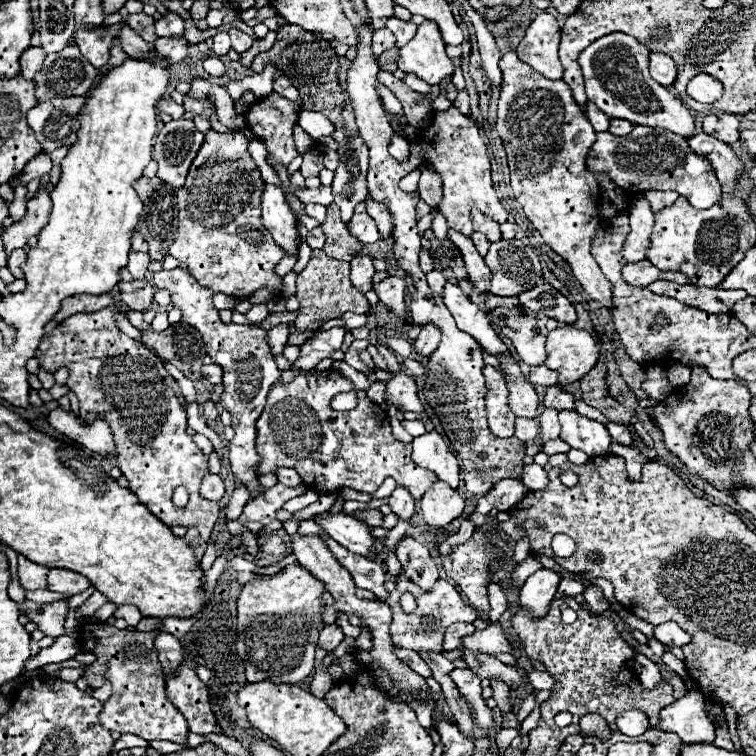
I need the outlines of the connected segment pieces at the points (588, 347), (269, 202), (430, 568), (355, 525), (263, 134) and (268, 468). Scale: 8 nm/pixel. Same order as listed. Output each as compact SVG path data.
M558 326L546 338L546 366L560 374L562 386L578 382L586 376L598 360L596 340L576 326Z
M264 184L262 194L262 222L272 234L274 242L286 252L294 252L300 244L300 234L296 228L296 218L284 200L280 186Z
M402 536L402 540L398 542L398 550L396 556L406 572L406 576L420 584L422 590L430 590L434 580L438 578L438 566L434 564L434 560L430 558L430 550L416 542L412 536Z
M320 514L314 518L330 538L334 538L340 546L344 546L346 550L360 554L360 556L370 556L374 554L374 542L376 538L372 536L370 528L346 514Z
M272 92L268 94L266 98L260 98L256 100L254 104L248 106L248 110L244 112L244 118L246 118L246 128L252 130L252 134L256 138L260 138L268 150L268 158L274 162L274 164L290 164L296 156L298 156L298 150L296 150L296 144L294 144L294 126L298 124L298 112L306 108L304 104L304 98L298 98L296 102L294 100L288 100L284 96L280 96L278 92Z
M336 370L314 372L310 376L296 376L290 384L274 384L272 390L268 392L266 408L256 422L256 430L258 430L256 452L260 454L260 462L256 464L256 470L260 474L270 474L278 468L294 468L294 470L298 470L302 482L306 486L314 488L318 494L338 492L344 486L374 494L380 488L380 484L384 482L384 478L392 476L392 478L396 478L397 485L404 486L413 498L420 500L422 494L428 490L428 486L432 486L432 482L436 482L438 478L430 470L424 470L412 462L412 458L410 458L412 444L402 444L392 436L390 420L388 420L386 412L374 402L370 408L370 400L366 396L366 392L356 392L358 406L354 410L336 412L330 408L330 400L338 392L350 392L352 388L354 388L354 384L348 378L340 376Z

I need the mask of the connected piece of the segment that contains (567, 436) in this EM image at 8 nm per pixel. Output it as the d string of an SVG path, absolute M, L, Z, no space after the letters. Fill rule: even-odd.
M576 410L560 412L560 438L566 440L572 448L586 452L590 458L608 454L608 446L612 442L604 424L590 420Z

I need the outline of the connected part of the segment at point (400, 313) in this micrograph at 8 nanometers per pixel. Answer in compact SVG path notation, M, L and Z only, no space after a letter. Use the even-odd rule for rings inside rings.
M388 276L378 286L374 286L380 302L384 302L398 318L406 318L406 312L408 312L408 306L404 302L404 288L406 284L398 276Z

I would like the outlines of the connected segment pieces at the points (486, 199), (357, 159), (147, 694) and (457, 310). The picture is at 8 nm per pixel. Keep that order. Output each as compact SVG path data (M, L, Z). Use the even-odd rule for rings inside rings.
M450 106L444 112L432 112L432 120L426 128L420 130L418 142L422 144L424 150L424 162L432 166L434 172L442 178L444 196L438 204L438 212L444 214L452 230L464 236L472 234L472 222L470 222L472 208L478 208L482 214L500 224L508 220L508 212L502 208L492 188L490 160L486 156L486 146L478 134L476 122L470 116L462 114L456 106Z
M346 106L342 110L342 118L344 118L344 126L336 128L332 138L338 144L338 156L340 156L340 164L334 172L334 182L332 182L332 194L334 194L334 204L340 208L342 212L342 220L350 222L352 214L354 214L354 206L358 202L364 202L368 196L368 188L366 188L366 170L368 170L368 150L364 146L364 140L358 134L356 122L354 122L354 114L352 108Z
M88 622L88 638L82 638L82 650L94 654L96 658L104 658L106 660L106 674L104 680L112 684L112 696L104 702L102 710L100 710L100 724L110 730L110 732L132 732L142 736L144 740L170 740L170 742L178 742L178 744L186 744L188 738L188 724L186 718L176 710L176 706L172 706L172 702L168 702L166 692L164 692L164 672L162 666L156 658L156 648L154 648L154 636L160 630L154 632L138 632L138 630L118 630L106 622Z
M446 282L442 298L444 298L446 308L454 316L458 328L464 330L466 334L470 334L484 348L486 354L512 358L508 346L498 338L498 334L490 326L486 314L474 302L470 302L470 298L458 288L456 282Z

